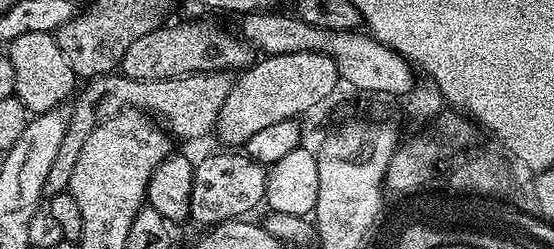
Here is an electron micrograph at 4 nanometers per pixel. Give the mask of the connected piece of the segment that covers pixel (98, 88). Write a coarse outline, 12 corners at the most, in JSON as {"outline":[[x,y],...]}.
{"outline":[[94,76],[72,101],[46,193],[68,189],[79,150],[125,109],[156,118],[170,137],[214,131],[234,77],[170,80]]}

